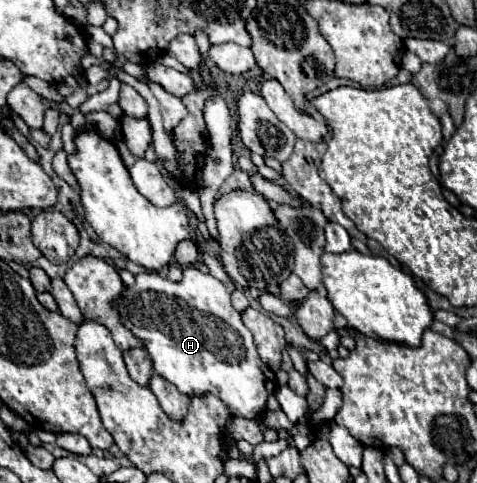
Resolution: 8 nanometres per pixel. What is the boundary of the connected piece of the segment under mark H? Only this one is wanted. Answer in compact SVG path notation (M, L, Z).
M187 267L183 269L183 279L177 283L161 277L159 273L139 273L137 283L133 287L123 287L121 295L111 301L111 307L117 311L121 323L141 341L143 349L147 349L153 359L153 369L171 381L183 395L201 395L205 391L215 393L225 401L231 415L245 419L259 419L257 415L265 411L275 375L259 359L253 335L243 325L241 315L233 309L229 291L211 273L203 273L197 267Z

